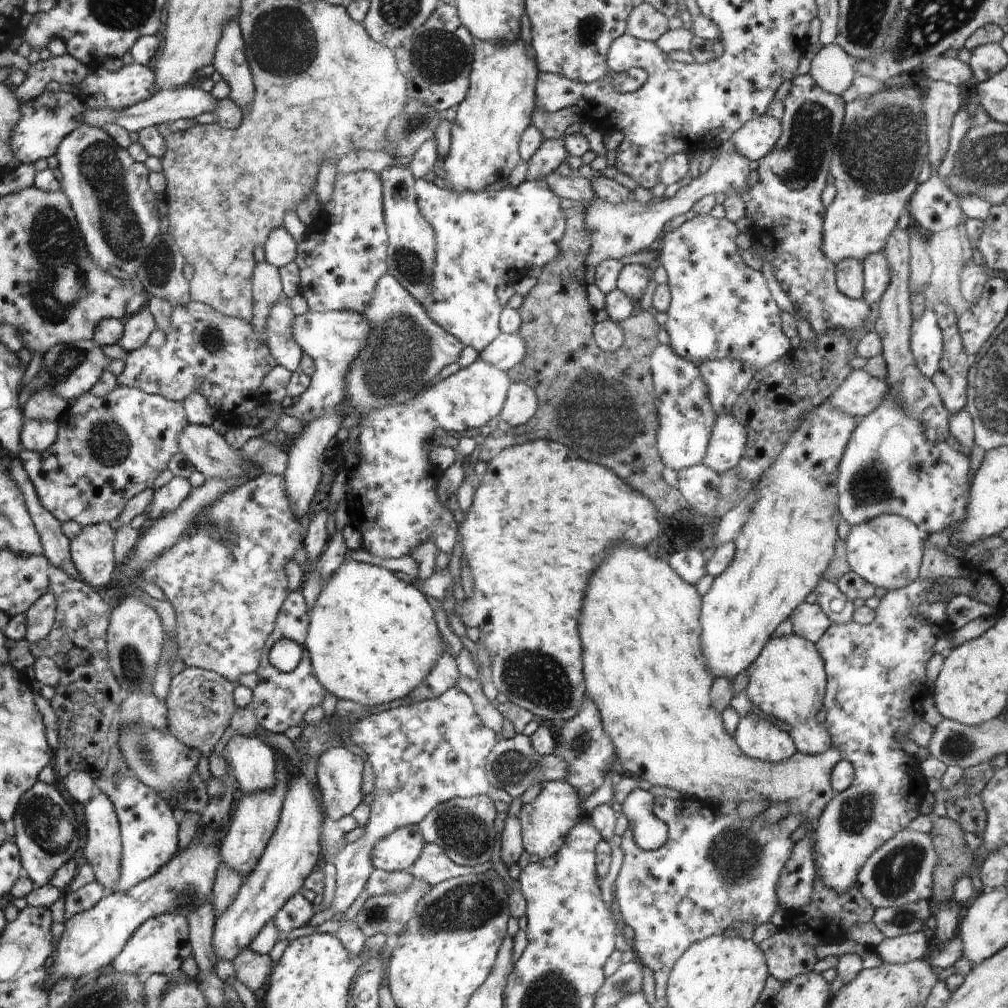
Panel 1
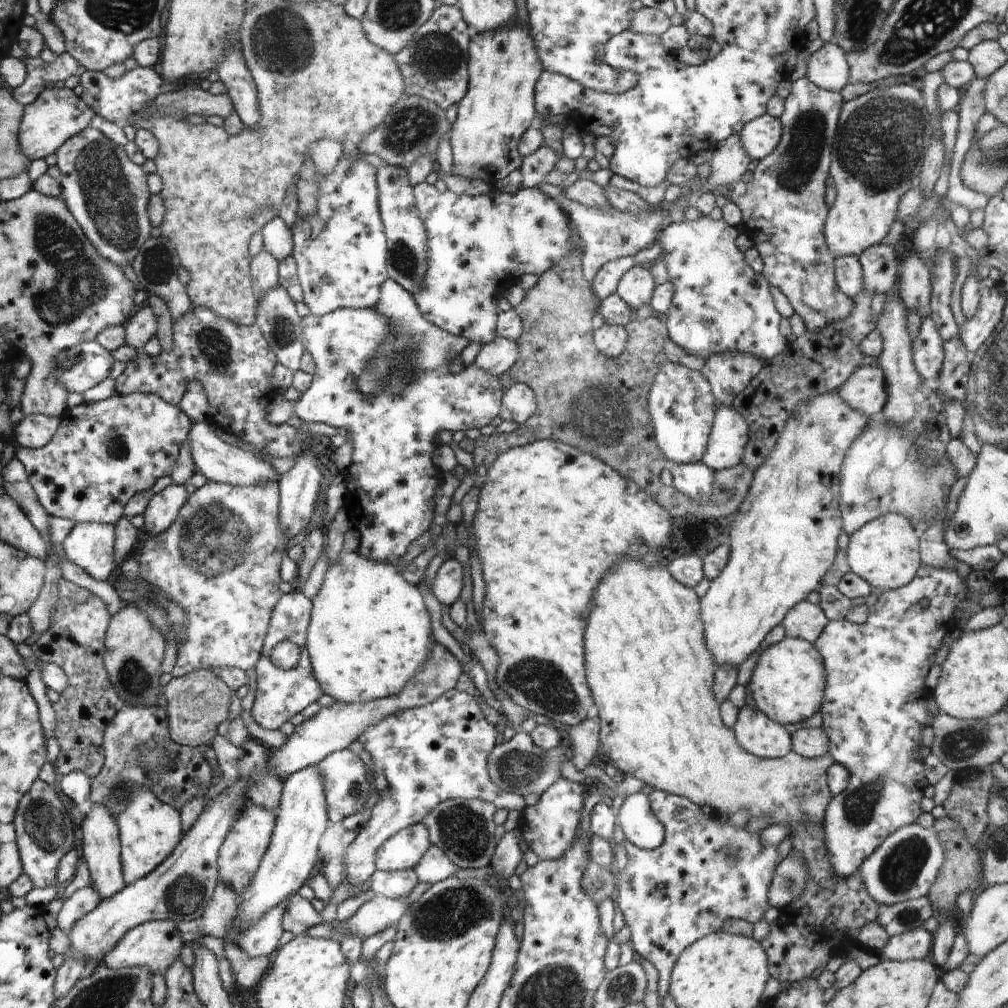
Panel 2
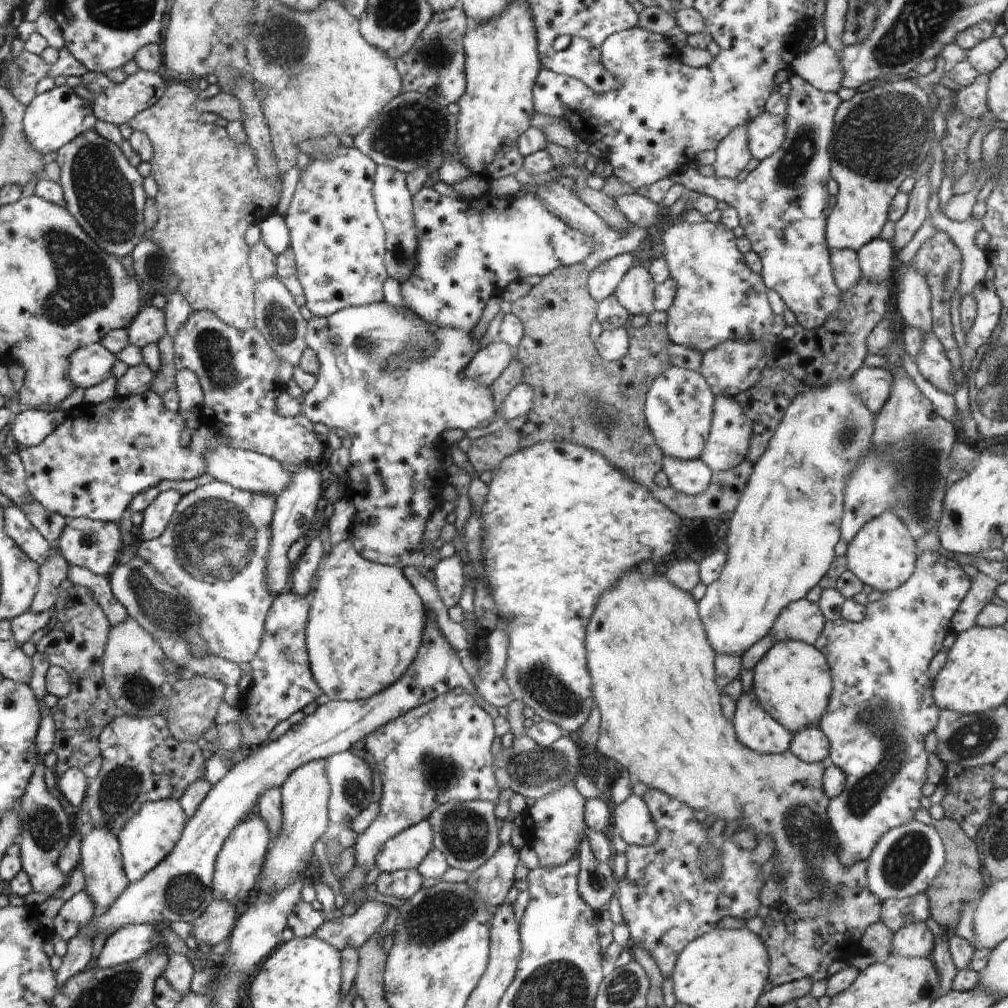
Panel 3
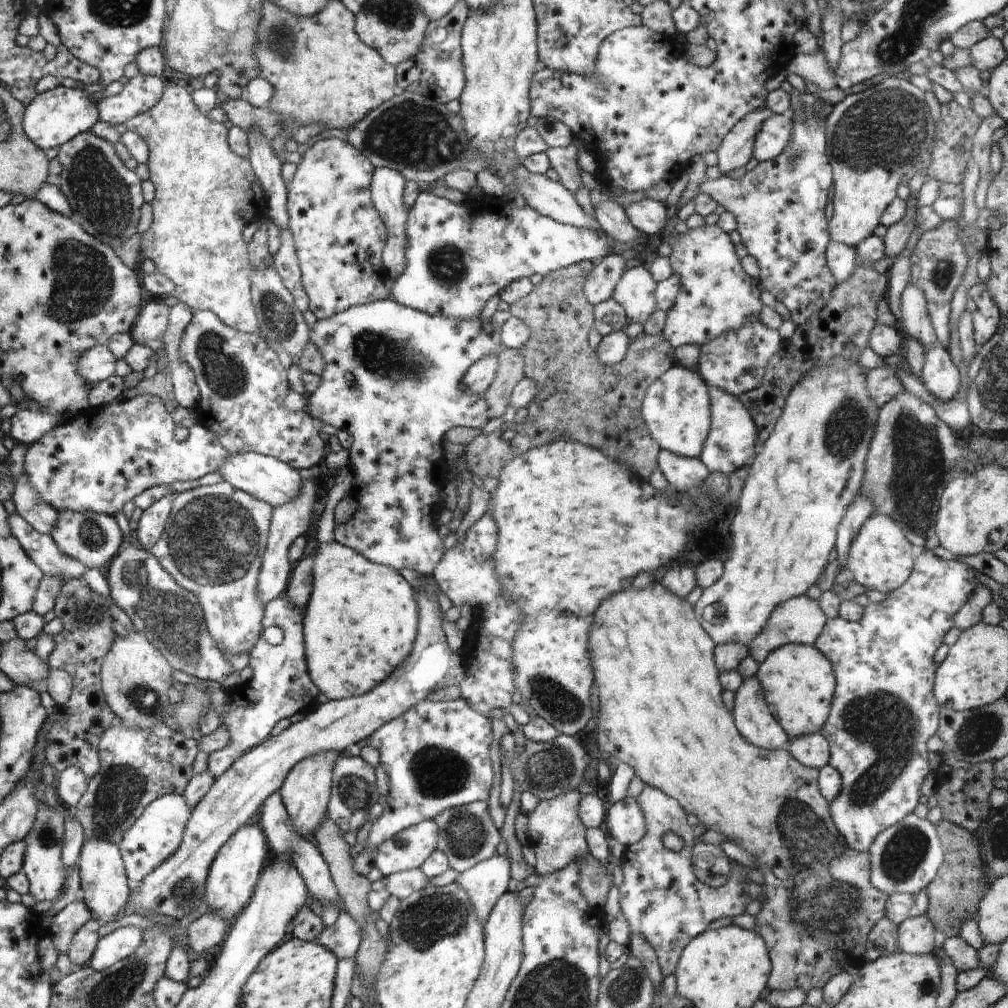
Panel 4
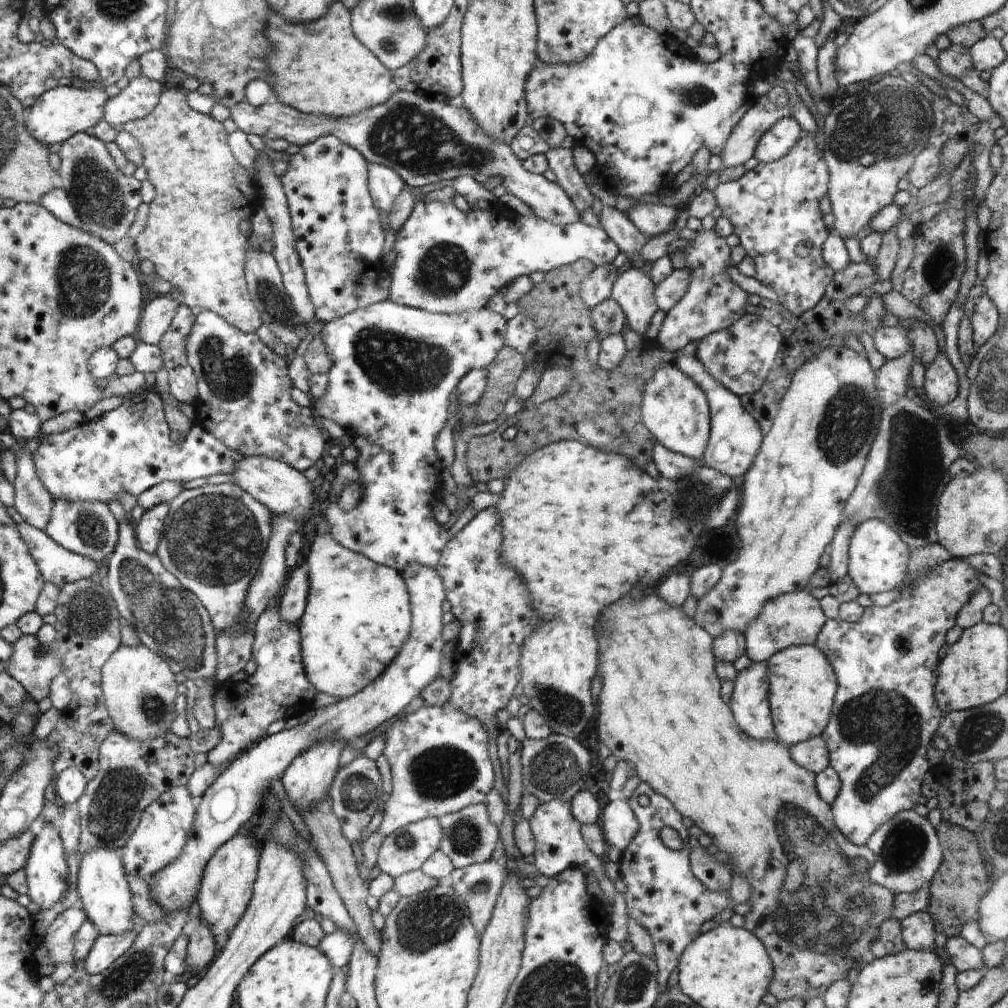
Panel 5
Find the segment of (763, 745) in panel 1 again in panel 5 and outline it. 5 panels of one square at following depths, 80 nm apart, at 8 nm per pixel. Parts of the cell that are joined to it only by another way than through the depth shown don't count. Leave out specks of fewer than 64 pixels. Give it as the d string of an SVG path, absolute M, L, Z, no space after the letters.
M752 662L744 670L737 672L733 680L732 698L728 705L743 733L759 741L779 741L769 707L769 664L767 662Z

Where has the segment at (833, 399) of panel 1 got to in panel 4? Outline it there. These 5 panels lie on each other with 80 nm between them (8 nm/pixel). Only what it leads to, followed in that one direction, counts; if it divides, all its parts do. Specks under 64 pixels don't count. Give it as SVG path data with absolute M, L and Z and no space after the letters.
M876 367L867 372L867 389L876 405L881 407L904 390L896 368Z

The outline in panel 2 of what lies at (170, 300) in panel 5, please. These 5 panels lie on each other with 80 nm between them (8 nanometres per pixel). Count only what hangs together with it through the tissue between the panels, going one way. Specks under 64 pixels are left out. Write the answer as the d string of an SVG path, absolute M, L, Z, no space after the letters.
M144 304L125 324L125 344L141 351L157 333L157 318L154 311Z

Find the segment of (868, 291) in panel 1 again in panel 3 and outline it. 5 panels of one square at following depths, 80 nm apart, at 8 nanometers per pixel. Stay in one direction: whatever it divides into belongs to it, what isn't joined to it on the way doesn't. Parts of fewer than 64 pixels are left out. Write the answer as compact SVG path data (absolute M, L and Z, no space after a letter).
M882 238L871 240L857 250L862 274L869 279L885 281L891 279L897 263L892 259L893 246Z

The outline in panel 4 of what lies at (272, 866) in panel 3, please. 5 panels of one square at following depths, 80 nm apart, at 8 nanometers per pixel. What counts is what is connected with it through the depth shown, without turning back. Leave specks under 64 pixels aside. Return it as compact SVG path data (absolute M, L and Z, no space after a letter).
M330 751L306 757L305 760L293 766L293 770L287 775L279 790L282 802L294 828L305 839L307 839L306 834L314 834L328 816L329 798L333 792L333 770L339 756L339 752Z

